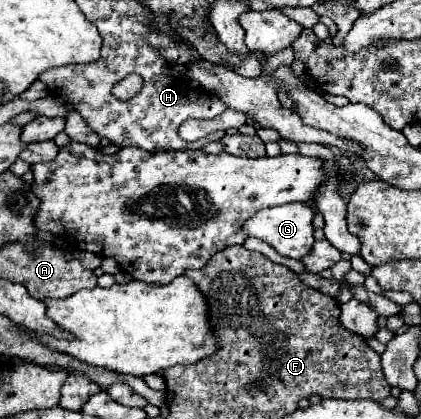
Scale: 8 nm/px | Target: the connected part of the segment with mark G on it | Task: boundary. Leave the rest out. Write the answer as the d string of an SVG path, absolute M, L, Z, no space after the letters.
M286 203L286 205L256 211L244 223L244 231L250 237L256 237L256 239L262 239L262 241L270 243L280 255L300 259L300 257L308 255L312 251L312 245L314 245L312 219L314 219L314 211L306 203Z

